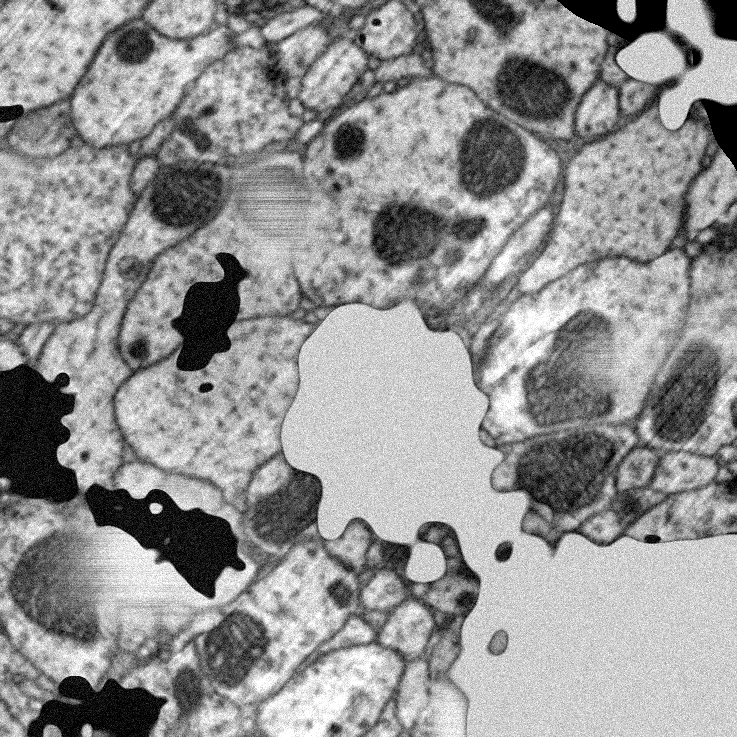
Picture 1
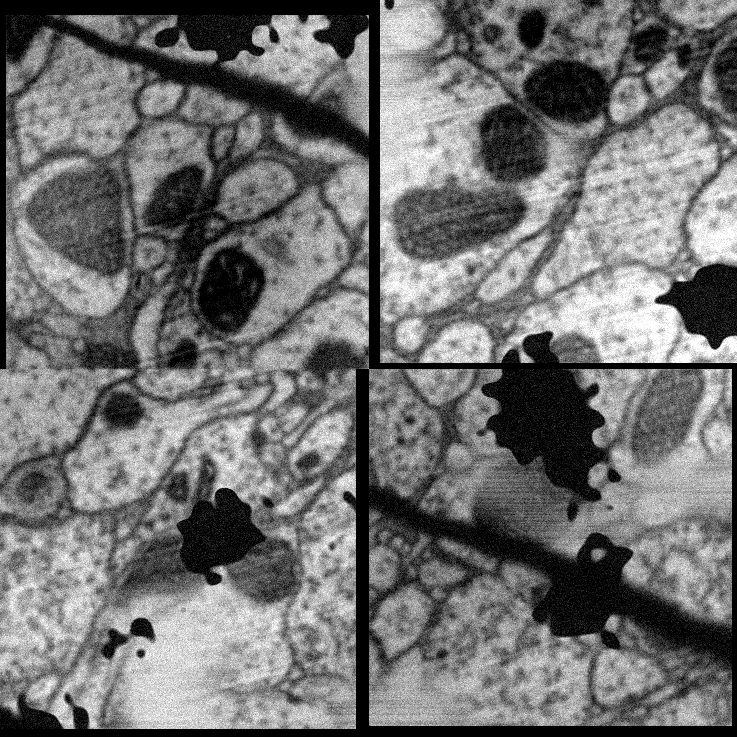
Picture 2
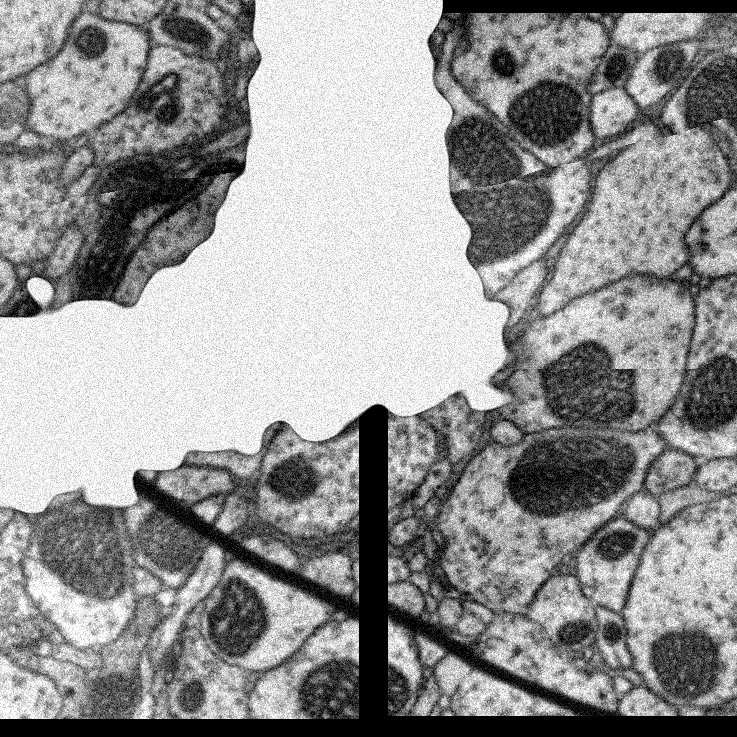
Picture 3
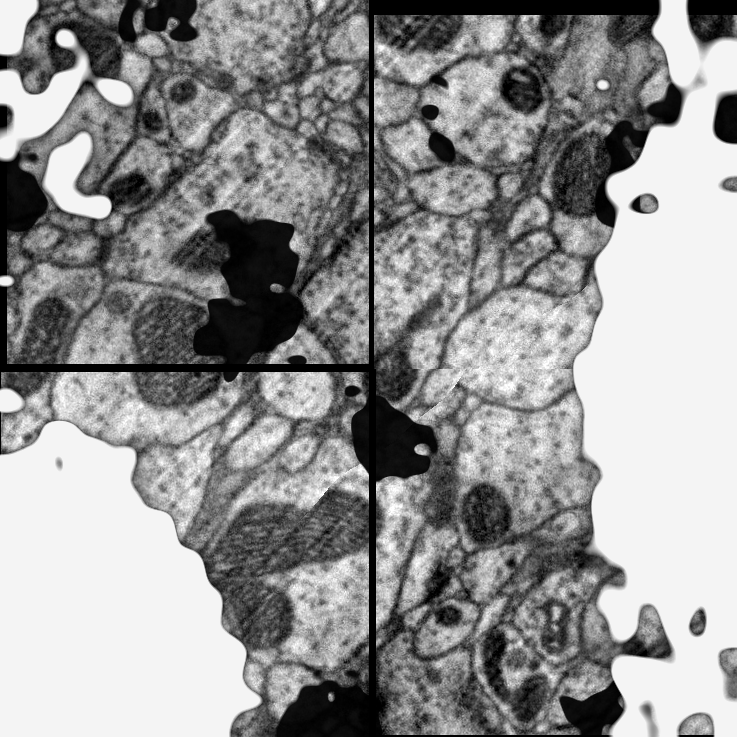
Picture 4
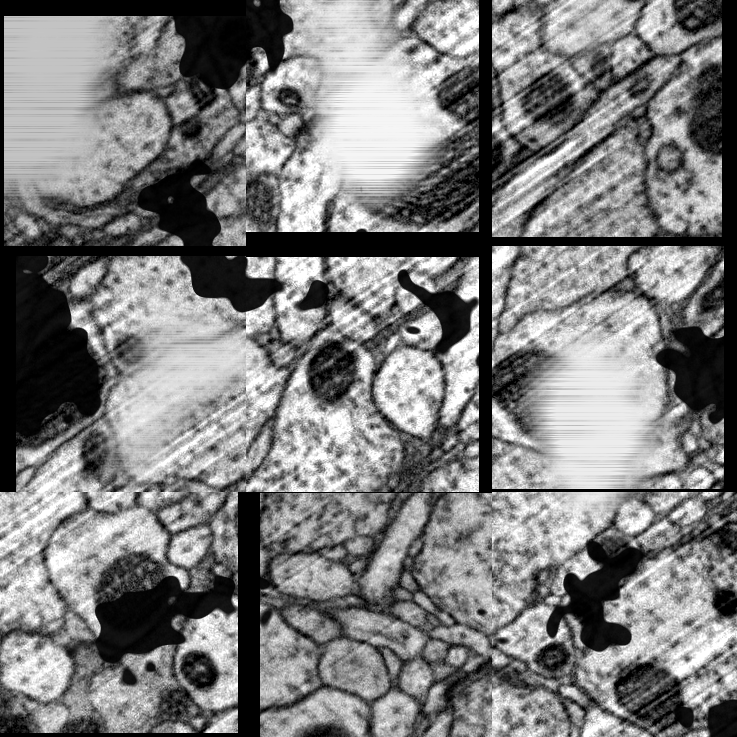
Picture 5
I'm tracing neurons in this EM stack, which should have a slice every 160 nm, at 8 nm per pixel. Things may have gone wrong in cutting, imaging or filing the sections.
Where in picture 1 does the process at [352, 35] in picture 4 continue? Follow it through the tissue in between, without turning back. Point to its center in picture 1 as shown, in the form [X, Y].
[407, 627]

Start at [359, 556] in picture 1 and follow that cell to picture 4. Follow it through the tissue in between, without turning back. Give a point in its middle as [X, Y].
[412, 144]

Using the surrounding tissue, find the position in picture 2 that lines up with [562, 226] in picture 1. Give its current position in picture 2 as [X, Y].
[582, 221]

